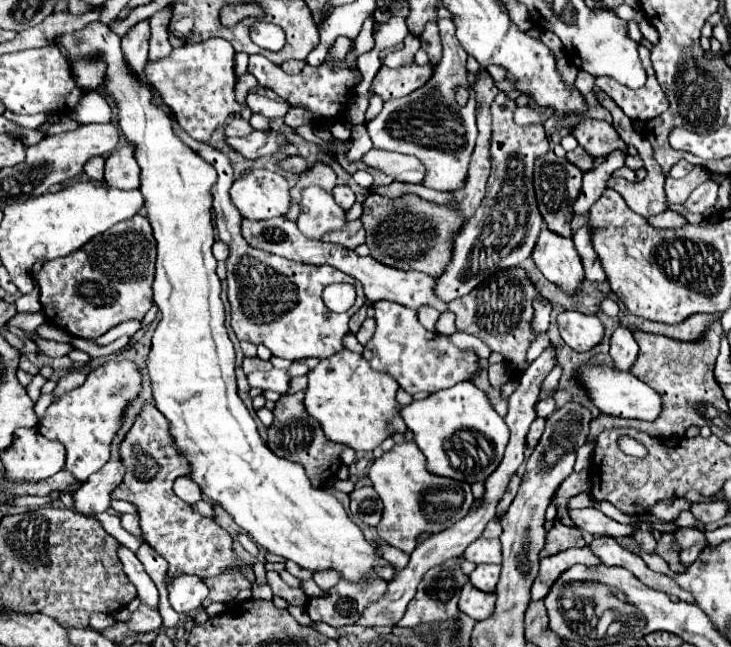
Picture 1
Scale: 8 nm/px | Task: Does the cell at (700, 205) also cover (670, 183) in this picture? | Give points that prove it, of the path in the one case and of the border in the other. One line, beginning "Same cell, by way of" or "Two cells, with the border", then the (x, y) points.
Two cells, with the border (684, 204), (689, 195), (701, 183), (708, 181), (708, 178), (710, 178)

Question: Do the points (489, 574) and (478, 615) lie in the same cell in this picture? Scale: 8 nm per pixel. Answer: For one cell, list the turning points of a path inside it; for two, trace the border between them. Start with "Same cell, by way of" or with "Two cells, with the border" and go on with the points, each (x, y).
Two cells, with the border (469, 582), (471, 582), (477, 589), (480, 589), (481, 591), (489, 593), (494, 592)

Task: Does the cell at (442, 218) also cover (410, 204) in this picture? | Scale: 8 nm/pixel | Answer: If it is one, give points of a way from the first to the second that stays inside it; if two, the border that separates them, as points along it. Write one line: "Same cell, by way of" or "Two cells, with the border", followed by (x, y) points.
Same cell, by way of (426, 209)

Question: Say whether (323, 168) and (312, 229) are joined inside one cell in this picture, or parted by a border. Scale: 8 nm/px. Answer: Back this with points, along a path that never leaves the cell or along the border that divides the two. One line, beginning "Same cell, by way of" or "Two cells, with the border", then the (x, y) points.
Two cells, with the border (298, 202), (301, 200), (302, 192), (307, 187), (318, 186), (322, 187), (324, 191), (331, 193)

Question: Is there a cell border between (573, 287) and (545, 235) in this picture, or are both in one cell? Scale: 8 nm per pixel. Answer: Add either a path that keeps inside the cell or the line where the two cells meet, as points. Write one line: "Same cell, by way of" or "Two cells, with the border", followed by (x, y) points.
Same cell, by way of (553, 267), (547, 236)

